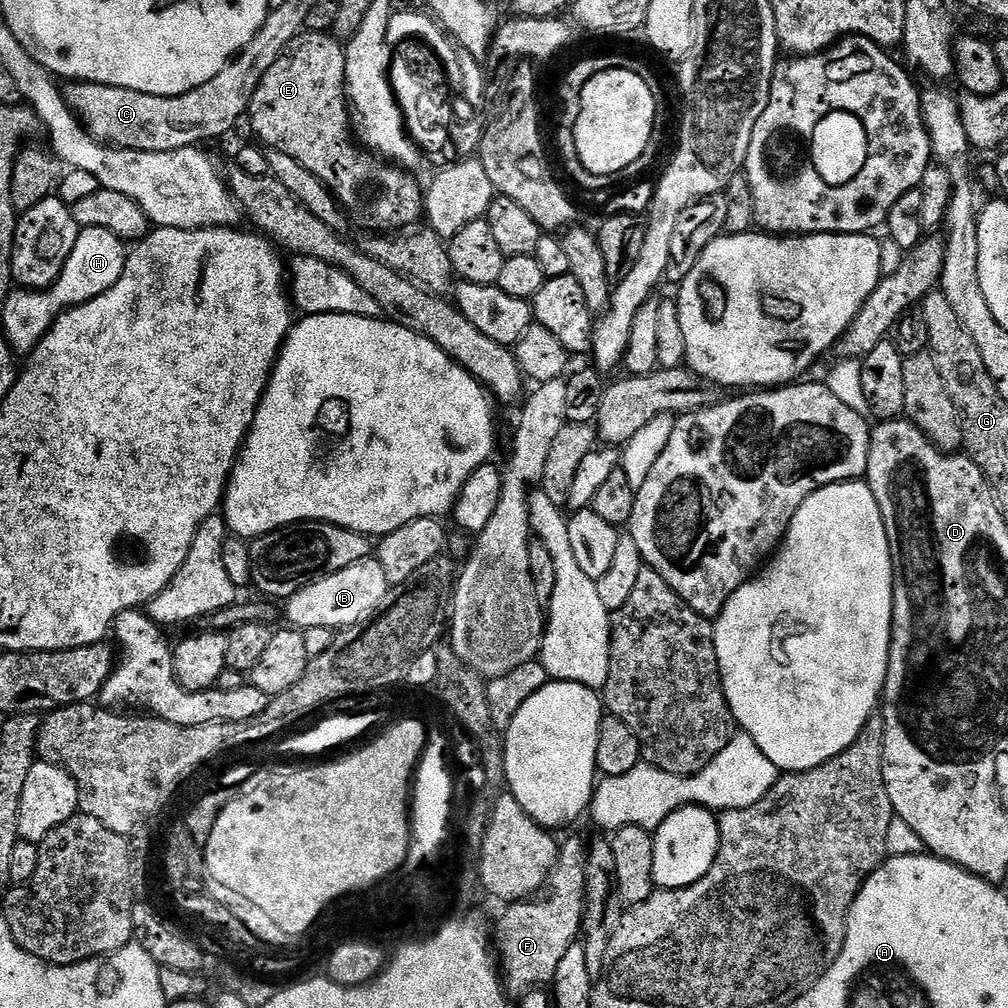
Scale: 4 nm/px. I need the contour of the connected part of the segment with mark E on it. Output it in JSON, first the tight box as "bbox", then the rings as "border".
{"bbox":[247,30,425,234],"border":[[[307,30],[301,32],[280,55],[278,62],[266,70],[258,90],[254,90],[247,119],[252,120],[252,128],[260,135],[259,143],[265,149],[277,148],[282,150],[282,154],[290,154],[290,158],[302,162],[314,178],[321,180],[332,191],[337,204],[348,213],[353,225],[361,224],[372,234],[391,234],[401,228],[419,225],[424,216],[425,189],[422,184],[412,177],[411,171],[377,158],[354,139],[345,51],[345,45],[335,35]]]}

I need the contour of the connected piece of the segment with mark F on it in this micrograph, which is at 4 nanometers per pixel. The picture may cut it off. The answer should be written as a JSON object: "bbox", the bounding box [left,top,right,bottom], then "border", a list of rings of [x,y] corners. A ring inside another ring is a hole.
{"bbox":[494,836,586,998],"border":[[[572,836],[559,845],[556,861],[546,878],[546,882],[538,889],[534,898],[517,900],[509,903],[508,908],[500,916],[496,928],[494,924],[494,948],[498,953],[498,968],[502,973],[502,983],[512,998],[519,998],[533,991],[551,985],[554,974],[558,974],[558,962],[566,955],[566,950],[577,943],[584,925],[584,895],[586,894],[586,870],[584,858],[586,840],[580,836]]]}

